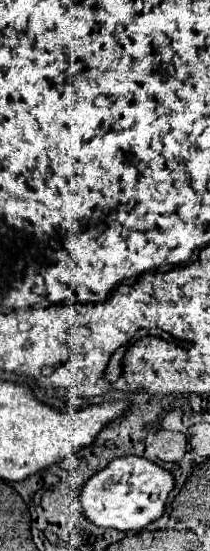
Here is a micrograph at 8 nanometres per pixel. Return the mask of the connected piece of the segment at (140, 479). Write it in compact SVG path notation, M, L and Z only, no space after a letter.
M122 457L110 461L100 473L96 473L80 491L80 503L88 521L104 529L118 531L142 531L152 521L160 519L166 509L170 491L174 489L174 477L164 467L144 457Z

